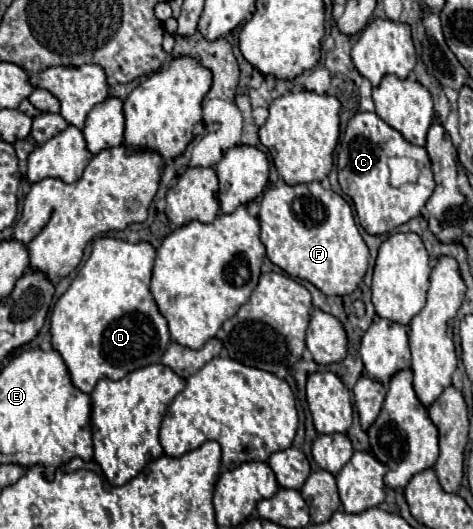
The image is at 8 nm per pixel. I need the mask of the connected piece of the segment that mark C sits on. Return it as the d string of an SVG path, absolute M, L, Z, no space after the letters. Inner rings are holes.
M356 113L340 141L340 153L338 153L338 181L340 187L350 199L354 201L360 225L370 233L370 235L382 235L390 233L398 225L410 221L412 217L420 215L424 211L424 205L428 197L434 191L434 175L432 175L432 165L426 147L414 145L404 139L402 133L398 133L394 127L384 123L376 113ZM388 157L408 157L418 161L420 173L414 181L392 189L388 183L390 171L386 165Z

